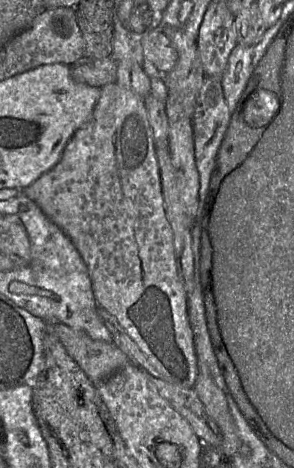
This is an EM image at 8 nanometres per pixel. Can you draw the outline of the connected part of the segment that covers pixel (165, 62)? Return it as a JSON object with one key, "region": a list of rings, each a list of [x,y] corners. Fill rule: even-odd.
{"region":[[[160,28],[153,29],[142,39],[142,49],[144,59],[151,61],[162,74],[171,71],[177,63],[177,51]]]}

